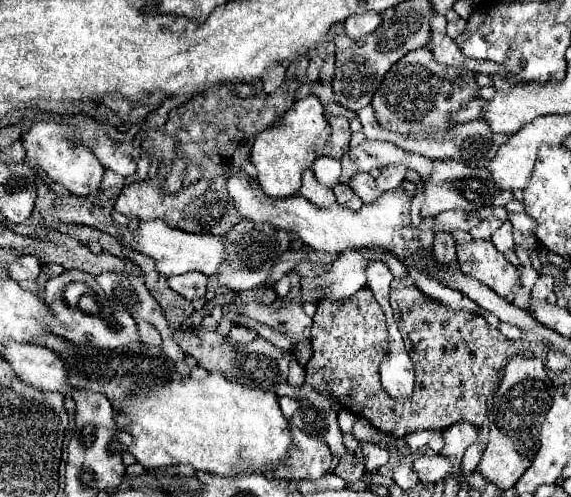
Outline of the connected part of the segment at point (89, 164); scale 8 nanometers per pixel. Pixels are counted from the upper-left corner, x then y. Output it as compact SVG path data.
M41 121L33 125L31 131L23 137L23 147L27 151L27 159L35 161L55 183L63 185L69 193L77 197L87 197L101 187L105 167L97 161L97 157L89 149L77 143L69 143L69 139L65 139L65 127L53 121Z

